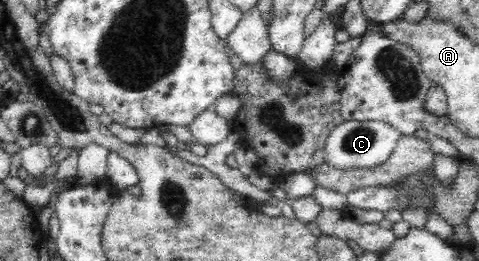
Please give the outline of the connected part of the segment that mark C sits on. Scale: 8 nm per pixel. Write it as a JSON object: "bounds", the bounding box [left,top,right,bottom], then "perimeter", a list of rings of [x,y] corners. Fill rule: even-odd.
{"bounds":[325,121,403,170],"perimeter":[[[344,121],[337,124],[325,143],[325,163],[334,170],[374,170],[396,149],[403,135],[390,124],[382,121]]]}

